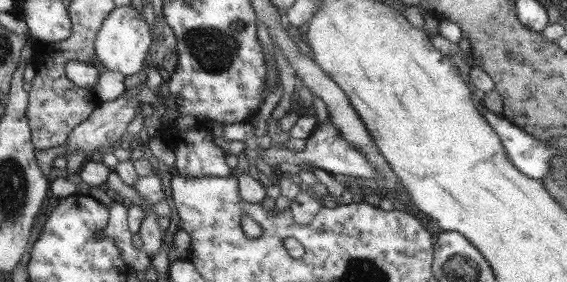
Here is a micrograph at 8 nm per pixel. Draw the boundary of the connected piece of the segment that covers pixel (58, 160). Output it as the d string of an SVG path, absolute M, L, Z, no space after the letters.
M141 82L137 87L127 87L124 92L114 100L100 102L89 114L87 119L84 119L69 132L66 139L65 153L63 153L63 155L57 155L57 157L53 159L52 167L61 170L65 169L65 157L67 158L67 156L73 152L82 151L87 159L96 157L96 153L101 147L116 146L127 124L135 116L134 111L137 107L137 103L141 102L150 106L155 105L157 101L158 96L152 91L149 91L149 89L144 86L144 83Z

